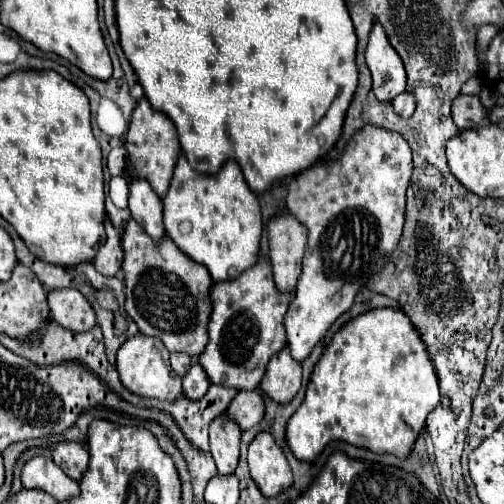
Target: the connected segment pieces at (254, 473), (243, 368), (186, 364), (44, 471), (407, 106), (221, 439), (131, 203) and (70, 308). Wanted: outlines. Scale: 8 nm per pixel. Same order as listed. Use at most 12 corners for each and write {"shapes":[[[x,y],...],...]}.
{"shapes":[[[270,432],[248,446],[250,476],[264,496],[292,486],[292,470]],[[260,254],[212,284],[212,384],[254,390],[286,346],[292,292]],[[170,354],[172,370],[184,376],[190,368],[190,356]],[[34,456],[22,468],[24,488],[42,488],[56,500],[80,494],[50,458]],[[404,92],[394,98],[392,106],[402,118],[416,110],[416,96]],[[220,414],[210,424],[218,474],[238,466],[242,430]],[[146,178],[128,182],[132,218],[152,236],[164,236],[162,200]],[[72,288],[48,292],[52,320],[76,332],[90,330],[96,316]]]}

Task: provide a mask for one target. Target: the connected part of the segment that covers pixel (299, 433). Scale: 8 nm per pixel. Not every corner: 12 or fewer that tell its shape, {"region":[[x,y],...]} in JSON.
{"region":[[408,316],[334,334],[288,420],[294,456],[332,440],[406,458],[438,400]]}

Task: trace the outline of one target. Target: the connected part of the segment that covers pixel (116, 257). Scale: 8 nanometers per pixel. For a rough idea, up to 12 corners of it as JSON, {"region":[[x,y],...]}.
{"region":[[104,220],[106,242],[94,258],[104,276],[116,276],[124,260],[120,234]]}

